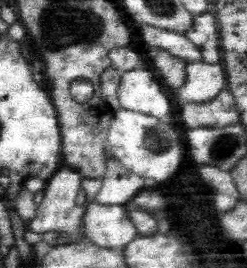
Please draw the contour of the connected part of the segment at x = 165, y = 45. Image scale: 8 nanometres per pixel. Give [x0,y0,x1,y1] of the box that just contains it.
[138,23,201,62]

